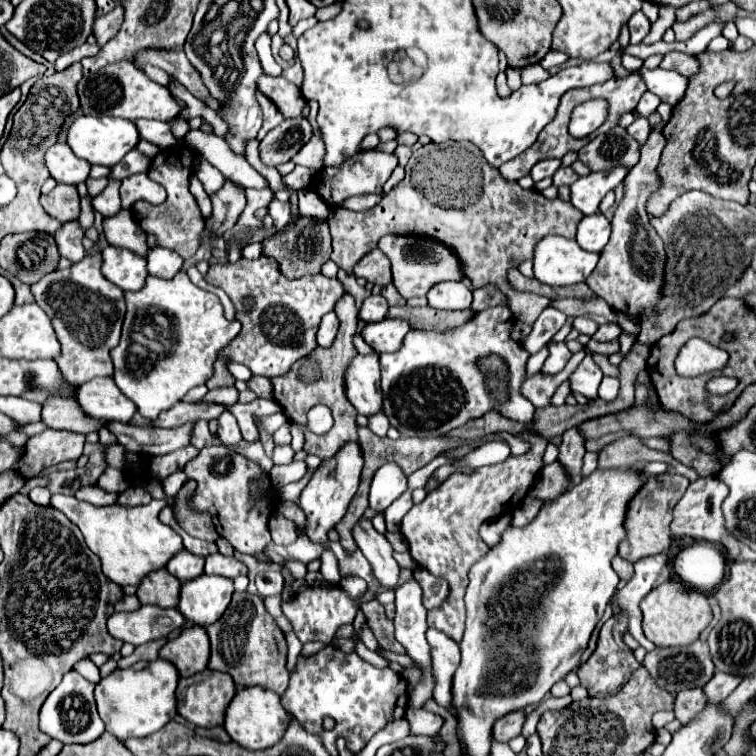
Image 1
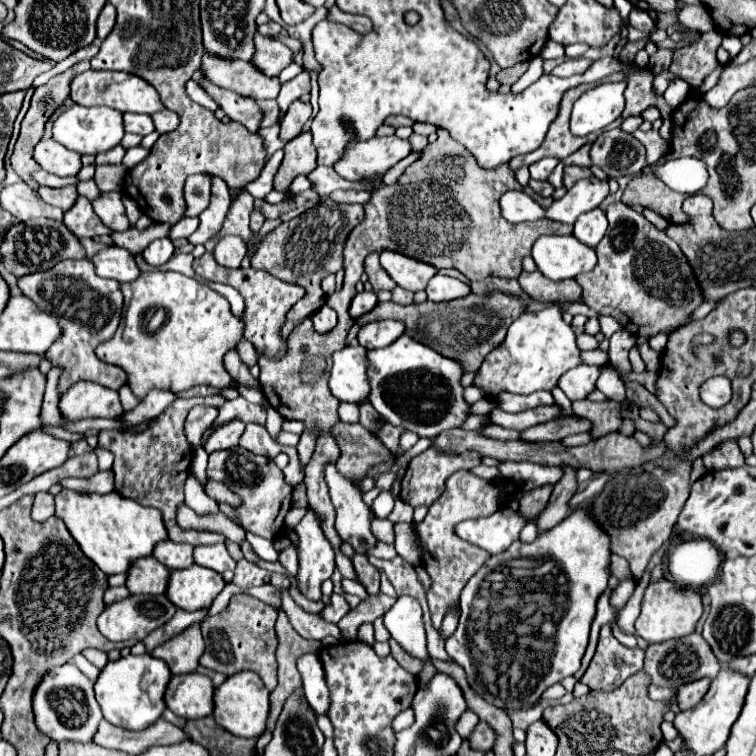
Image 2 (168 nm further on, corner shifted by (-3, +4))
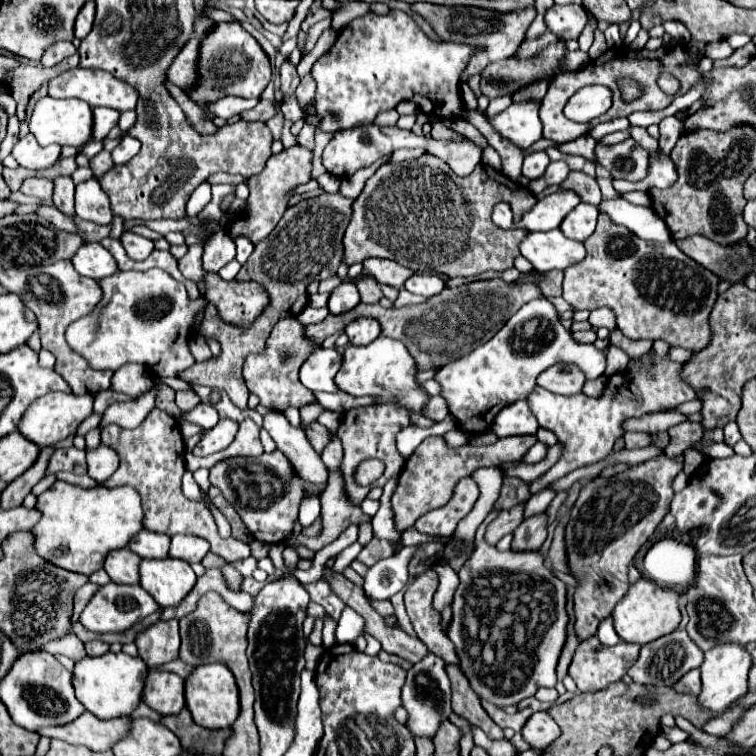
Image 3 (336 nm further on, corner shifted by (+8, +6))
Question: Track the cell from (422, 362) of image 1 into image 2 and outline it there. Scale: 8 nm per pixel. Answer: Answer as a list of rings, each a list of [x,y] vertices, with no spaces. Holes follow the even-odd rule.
[[[400,336],[396,342],[392,342],[386,348],[370,350],[368,352],[368,380],[370,380],[370,394],[368,400],[376,408],[376,412],[390,424],[400,424],[402,428],[416,432],[418,436],[438,436],[444,430],[458,428],[468,418],[468,404],[462,398],[462,366],[454,360],[448,360],[440,356],[438,352],[432,352],[432,348],[408,338]]]

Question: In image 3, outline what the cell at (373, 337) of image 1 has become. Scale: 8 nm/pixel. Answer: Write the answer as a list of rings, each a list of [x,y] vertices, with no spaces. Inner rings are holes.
[[[357,318],[345,328],[345,334],[349,336],[351,344],[357,344],[357,346],[363,344],[365,346],[365,344],[373,342],[375,338],[379,338],[381,326],[373,318]]]

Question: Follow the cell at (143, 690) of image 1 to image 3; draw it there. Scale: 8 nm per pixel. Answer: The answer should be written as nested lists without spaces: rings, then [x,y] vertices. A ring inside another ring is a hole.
[[[107,652],[97,658],[85,656],[75,664],[75,672],[73,672],[75,696],[91,714],[95,714],[101,720],[131,716],[133,710],[141,704],[141,694],[147,674],[149,668],[141,658],[131,658],[123,652],[119,654]]]

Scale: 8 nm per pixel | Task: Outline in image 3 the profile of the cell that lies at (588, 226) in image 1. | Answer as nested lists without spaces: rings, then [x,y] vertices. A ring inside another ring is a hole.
[[[581,202],[579,206],[575,206],[567,218],[561,222],[561,232],[577,242],[585,242],[593,232],[595,232],[595,224],[597,224],[597,214],[599,210],[595,206],[589,206],[585,202]]]

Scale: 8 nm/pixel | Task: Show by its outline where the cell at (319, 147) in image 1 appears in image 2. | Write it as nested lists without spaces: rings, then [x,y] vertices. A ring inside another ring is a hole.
[[[302,132],[284,146],[284,160],[274,176],[274,190],[286,192],[292,180],[300,174],[310,174],[316,168],[316,148],[312,144],[312,134]]]

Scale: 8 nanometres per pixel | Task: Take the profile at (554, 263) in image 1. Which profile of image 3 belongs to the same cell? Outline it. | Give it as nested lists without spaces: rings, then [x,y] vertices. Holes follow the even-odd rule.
[[[559,228],[551,232],[531,232],[519,248],[537,272],[565,270],[585,258],[585,246],[565,238]]]

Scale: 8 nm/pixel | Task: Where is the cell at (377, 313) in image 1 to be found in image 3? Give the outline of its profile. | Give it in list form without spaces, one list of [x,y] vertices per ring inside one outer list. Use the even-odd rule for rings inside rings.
[[[343,282],[331,292],[327,308],[331,314],[343,314],[343,312],[353,310],[359,302],[361,302],[361,298],[359,298],[357,286],[353,282]]]

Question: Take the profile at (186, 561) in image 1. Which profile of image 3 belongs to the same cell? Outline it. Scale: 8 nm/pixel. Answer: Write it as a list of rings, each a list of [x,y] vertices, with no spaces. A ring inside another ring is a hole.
[[[141,530],[137,538],[133,536],[133,540],[129,542],[129,548],[141,558],[161,560],[161,558],[169,558],[169,542],[171,538],[167,534],[155,534],[149,530]]]

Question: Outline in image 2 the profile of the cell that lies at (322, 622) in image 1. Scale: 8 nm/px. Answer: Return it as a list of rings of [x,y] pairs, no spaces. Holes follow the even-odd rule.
[[[332,594],[332,602],[324,608],[322,618],[328,620],[328,622],[334,622],[334,624],[336,624],[348,610],[350,610],[350,608],[348,608],[348,602],[344,600],[344,596],[340,596],[340,594]]]

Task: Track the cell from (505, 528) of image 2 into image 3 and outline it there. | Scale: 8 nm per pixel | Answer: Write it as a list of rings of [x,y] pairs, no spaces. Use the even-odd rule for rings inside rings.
[[[403,546],[391,558],[379,560],[369,568],[363,590],[371,598],[389,598],[399,592],[409,580],[409,562],[419,552],[417,546]]]

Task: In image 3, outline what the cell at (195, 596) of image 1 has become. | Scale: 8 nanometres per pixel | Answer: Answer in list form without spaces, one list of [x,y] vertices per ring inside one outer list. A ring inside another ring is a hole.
[[[175,558],[141,560],[139,570],[141,586],[155,598],[161,608],[177,606],[197,582],[197,576],[189,562]]]

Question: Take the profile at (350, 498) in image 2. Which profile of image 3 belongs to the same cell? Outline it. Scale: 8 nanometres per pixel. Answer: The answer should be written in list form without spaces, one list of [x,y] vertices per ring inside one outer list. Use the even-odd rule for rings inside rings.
[[[267,412],[263,416],[263,428],[275,440],[277,448],[289,458],[299,478],[317,486],[327,484],[327,466],[321,462],[321,454],[309,446],[309,440],[301,428],[293,428],[281,412]]]

